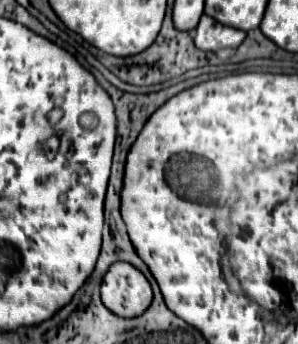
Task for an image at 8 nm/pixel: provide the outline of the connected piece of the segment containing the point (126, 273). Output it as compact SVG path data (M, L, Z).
M114 262L102 280L102 302L118 316L140 316L152 302L146 276L128 262Z

